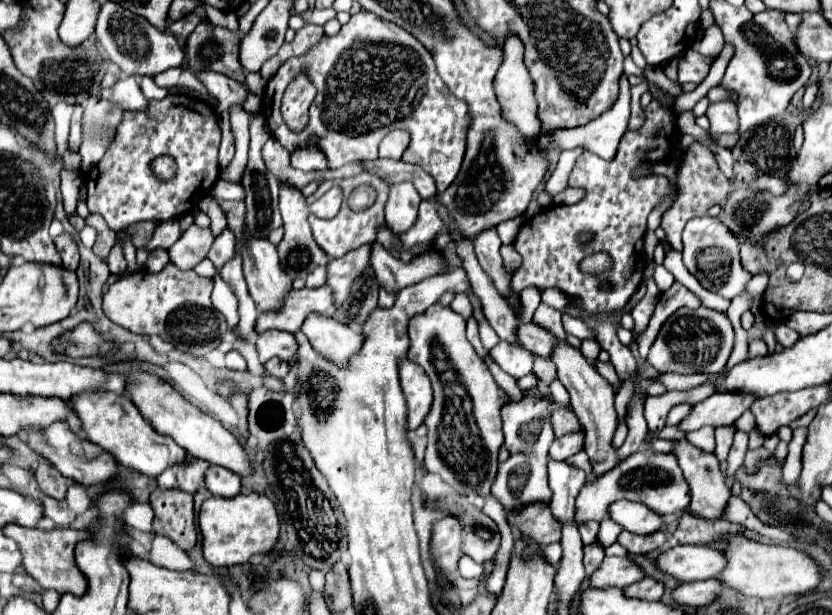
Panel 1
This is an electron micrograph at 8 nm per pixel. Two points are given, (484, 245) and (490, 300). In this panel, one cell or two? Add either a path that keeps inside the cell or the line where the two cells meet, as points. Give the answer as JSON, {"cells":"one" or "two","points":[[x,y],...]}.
{"cells":"two","points":[[471,238],[481,268],[491,278],[497,292],[507,301]]}

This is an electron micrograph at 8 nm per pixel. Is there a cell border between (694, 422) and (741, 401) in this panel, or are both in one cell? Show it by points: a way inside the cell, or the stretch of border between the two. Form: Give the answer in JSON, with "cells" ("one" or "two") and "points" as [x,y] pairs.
{"cells":"one","points":[[717,414]]}

